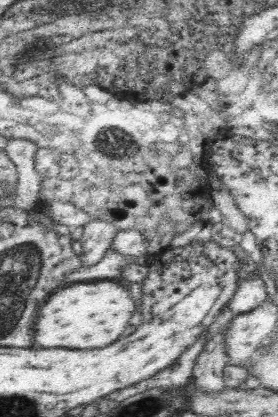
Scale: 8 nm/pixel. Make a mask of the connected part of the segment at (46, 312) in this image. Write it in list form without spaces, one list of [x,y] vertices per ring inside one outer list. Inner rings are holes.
[[[107,269],[98,274],[80,276],[78,284],[52,294],[34,326],[34,344],[40,348],[104,348],[118,340],[136,306],[126,288],[133,288],[130,272]]]

